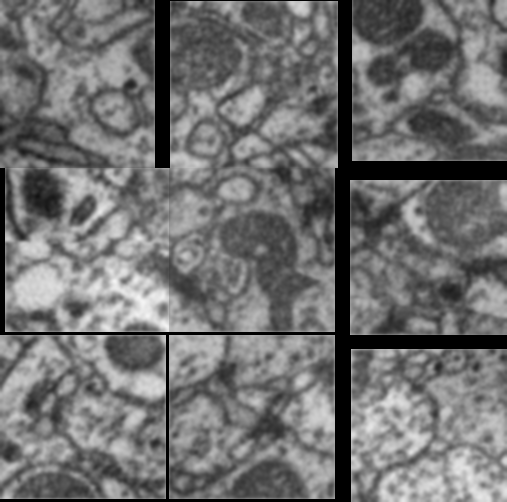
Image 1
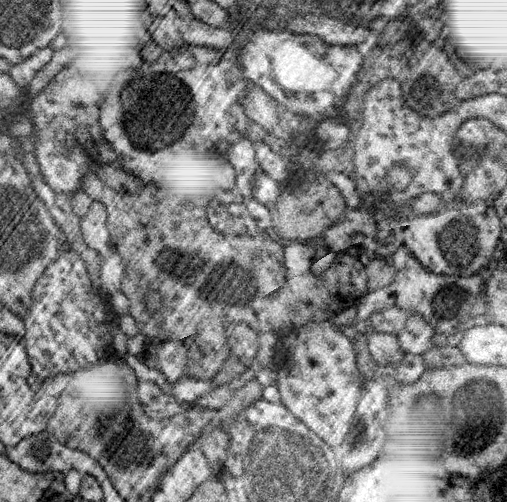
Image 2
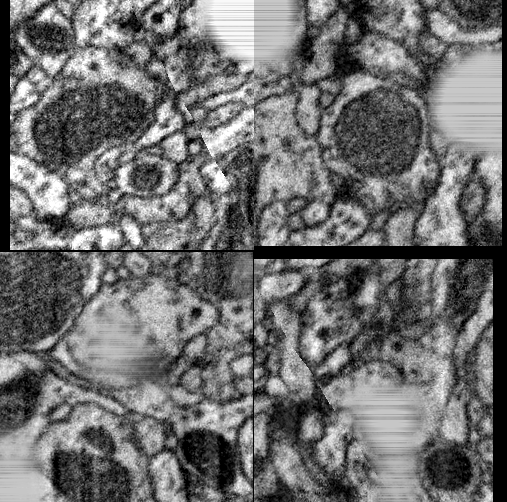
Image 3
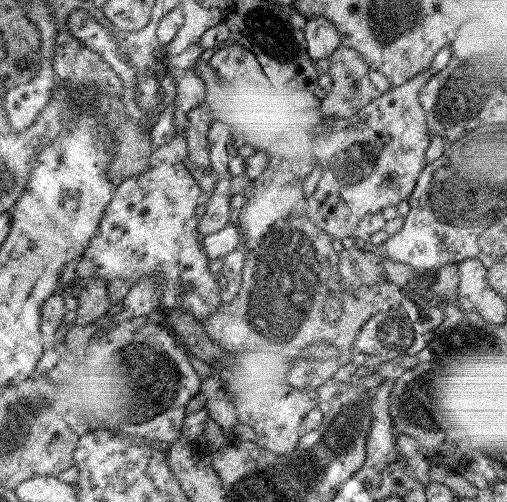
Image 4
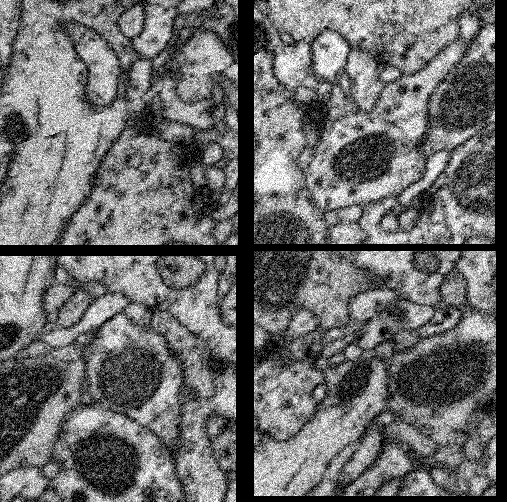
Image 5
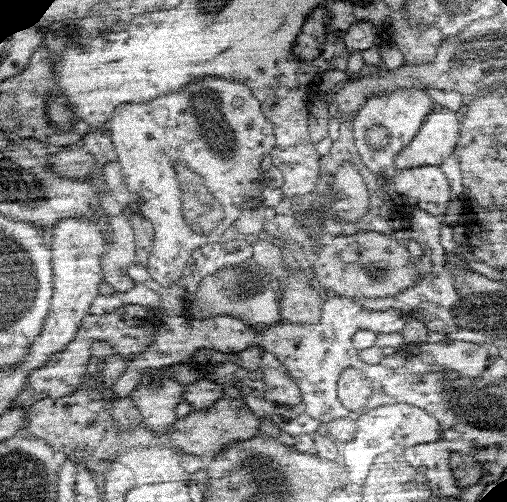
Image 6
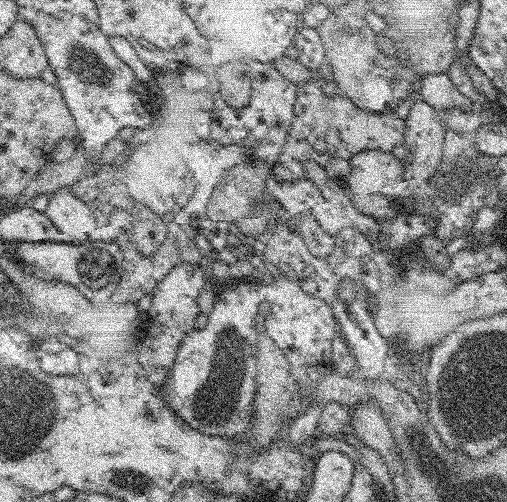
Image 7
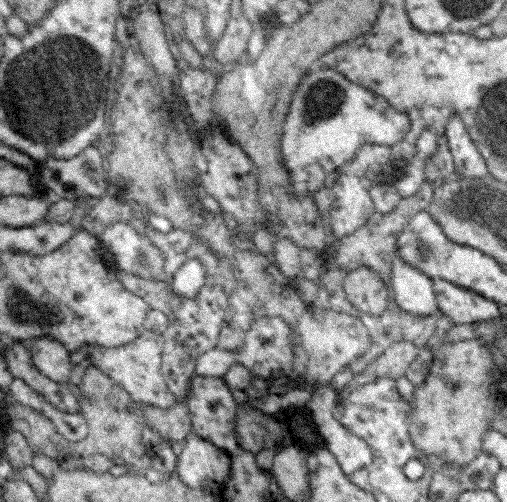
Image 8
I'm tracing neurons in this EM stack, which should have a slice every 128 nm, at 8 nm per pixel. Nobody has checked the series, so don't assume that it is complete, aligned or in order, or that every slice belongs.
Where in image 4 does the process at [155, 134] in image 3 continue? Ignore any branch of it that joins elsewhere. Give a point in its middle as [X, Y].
[382, 476]

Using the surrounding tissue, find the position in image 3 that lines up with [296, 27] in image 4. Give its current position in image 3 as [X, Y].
[188, 472]

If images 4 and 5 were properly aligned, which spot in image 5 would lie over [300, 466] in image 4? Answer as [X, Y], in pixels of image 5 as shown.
[297, 443]

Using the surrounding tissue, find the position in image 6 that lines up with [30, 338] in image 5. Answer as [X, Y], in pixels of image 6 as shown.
[39, 145]

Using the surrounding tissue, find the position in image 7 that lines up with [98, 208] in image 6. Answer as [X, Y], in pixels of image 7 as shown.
[366, 376]

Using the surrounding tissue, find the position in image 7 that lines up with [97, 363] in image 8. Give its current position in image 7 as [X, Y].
[386, 125]

